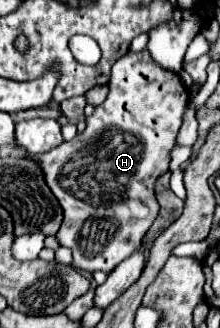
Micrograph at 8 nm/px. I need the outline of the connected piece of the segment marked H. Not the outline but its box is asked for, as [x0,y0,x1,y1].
[31,50,189,272]

